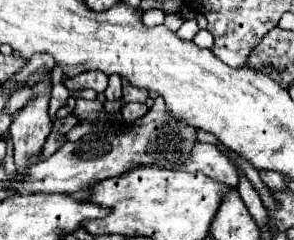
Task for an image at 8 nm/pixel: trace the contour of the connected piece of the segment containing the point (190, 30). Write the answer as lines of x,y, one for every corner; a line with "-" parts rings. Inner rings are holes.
188,19
188,21
184,21
184,25
176,31
176,35
180,37
180,39
186,39
186,41
192,41
194,39
194,35
200,31
200,27
198,27
198,23
194,21
194,19

